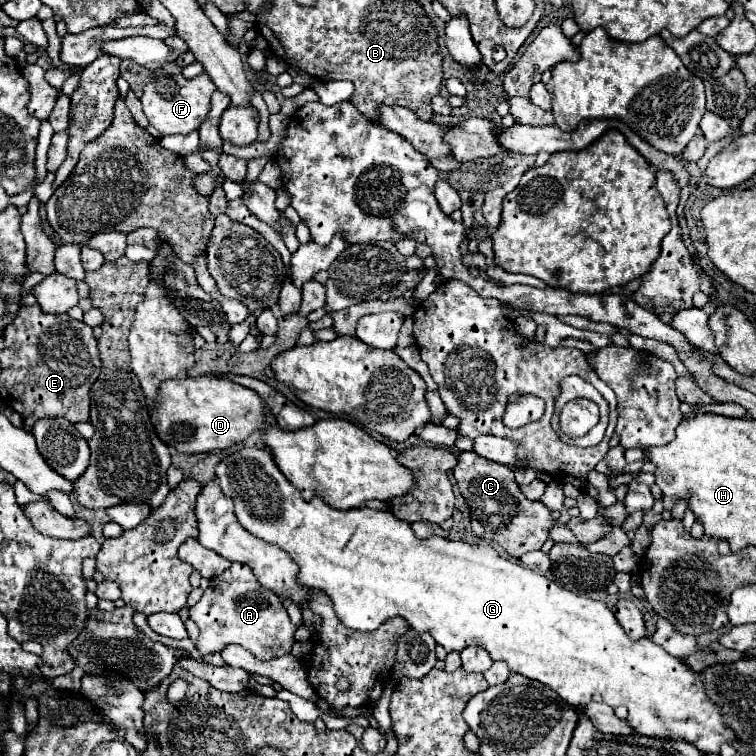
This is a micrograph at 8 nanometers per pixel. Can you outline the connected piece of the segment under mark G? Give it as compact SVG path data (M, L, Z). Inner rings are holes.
M240 449L236 451L234 455L228 455L226 459L222 459L218 465L216 465L216 481L222 489L224 495L228 495L232 501L234 501L234 513L240 521L240 525L250 531L252 535L260 537L262 541L268 541L268 543L274 543L278 545L280 549L284 549L294 563L300 565L300 583L304 587L310 587L310 589L320 589L324 591L332 601L334 601L334 609L336 609L336 615L338 619L350 627L350 629L356 629L356 631L374 631L378 629L382 623L386 623L388 619L392 617L402 617L414 631L418 633L430 633L434 637L434 641L438 645L442 645L448 653L450 651L464 651L464 647L468 645L476 645L476 647L484 647L488 651L488 655L492 657L492 661L504 661L508 665L510 671L514 673L520 673L528 679L534 679L534 681L540 681L544 685L548 685L550 689L554 689L564 701L568 701L570 705L582 705L582 703L588 703L592 701L595 695L602 695L604 703L612 708L617 705L624 705L628 709L628 723L632 725L632 729L638 733L638 735L648 735L648 737L656 737L656 739L686 739L688 743L696 745L700 751L704 753L710 753L710 751L718 751L722 743L734 743L736 741L736 735L724 725L722 721L722 715L720 715L720 709L708 701L706 693L704 693L704 683L702 683L702 677L700 673L694 673L686 667L686 663L682 659L676 659L672 655L668 655L660 645L656 645L650 637L642 637L640 641L632 641L628 639L628 635L624 633L624 629L620 629L614 613L600 601L594 601L594 599L588 599L588 597L580 597L580 595L574 595L572 591L564 589L564 587L558 587L554 581L548 581L546 577L534 573L532 569L524 567L524 565L518 565L518 563L512 563L510 559L504 559L500 557L494 547L490 545L470 545L470 543L464 543L464 541L450 541L450 539L442 539L442 537L430 537L430 539L416 539L410 525L404 523L404 521L398 521L390 511L382 511L382 509L368 509L368 507L360 507L360 509L348 509L348 511L340 511L340 509L332 509L330 505L326 505L322 499L312 499L312 501L304 501L300 491L296 487L292 487L292 483L282 477L280 469L276 467L272 455L264 449Z

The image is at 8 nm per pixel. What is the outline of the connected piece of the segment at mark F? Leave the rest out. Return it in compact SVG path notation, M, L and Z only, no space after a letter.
M156 71L152 79L144 85L144 93L140 97L142 111L148 119L148 123L160 131L162 135L188 135L194 129L202 125L202 121L208 117L210 111L210 95L216 91L216 85L212 79L202 73L194 79L186 79L184 75L170 75L164 71Z

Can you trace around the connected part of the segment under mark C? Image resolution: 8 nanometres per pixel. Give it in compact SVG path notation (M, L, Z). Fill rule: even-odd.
M462 451L458 453L458 463L452 469L452 475L470 507L474 535L500 545L514 559L522 557L528 551L538 551L548 539L550 527L558 523L552 519L550 509L544 503L528 501L520 493L514 481L514 471L508 465L492 463L476 455L474 451Z

